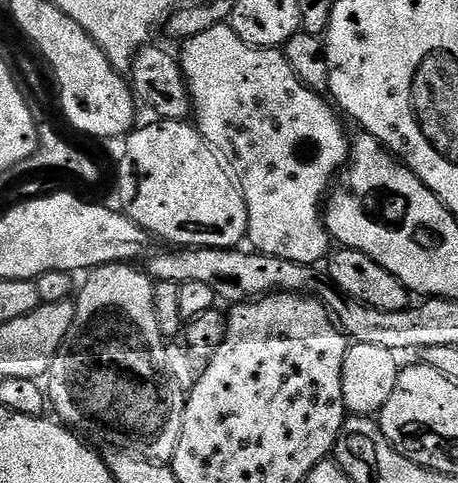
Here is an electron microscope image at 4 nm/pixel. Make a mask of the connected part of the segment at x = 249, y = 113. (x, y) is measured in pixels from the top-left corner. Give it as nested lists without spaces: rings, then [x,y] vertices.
[[[228,23],[211,26],[211,30],[203,30],[203,34],[195,34],[195,38],[184,41],[180,48],[181,69],[189,87],[189,97],[193,99],[192,115],[195,117],[195,127],[201,133],[201,137],[213,148],[213,151],[223,157],[224,163],[228,165],[236,179],[237,186],[241,190],[241,197],[245,199],[247,206],[247,218],[249,219],[247,240],[248,243],[253,243],[250,244],[252,251],[261,252],[265,256],[287,258],[287,262],[299,262],[310,266],[320,265],[320,260],[322,259],[322,263],[331,252],[331,247],[329,248],[331,237],[329,231],[325,228],[323,219],[323,201],[326,199],[335,177],[345,167],[351,147],[350,133],[345,133],[345,128],[341,125],[342,117],[338,115],[334,105],[322,93],[314,92],[312,88],[309,88],[298,78],[295,70],[291,70],[291,62],[287,62],[284,51],[276,48],[251,46],[247,42],[243,42],[243,38],[239,38],[239,34],[235,34],[235,30],[229,27]]]

